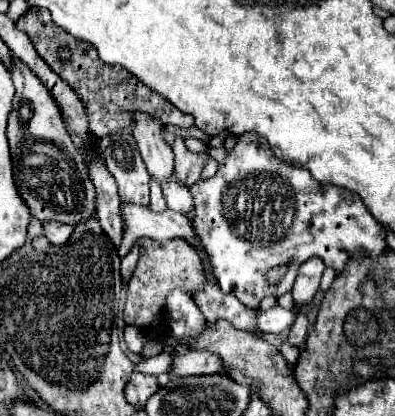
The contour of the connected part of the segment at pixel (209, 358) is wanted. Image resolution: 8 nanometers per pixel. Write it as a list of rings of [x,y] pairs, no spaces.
[[[204,352],[174,354],[172,362],[174,376],[204,376],[204,374],[218,374],[220,370],[222,364],[218,362],[216,354],[204,354]]]

